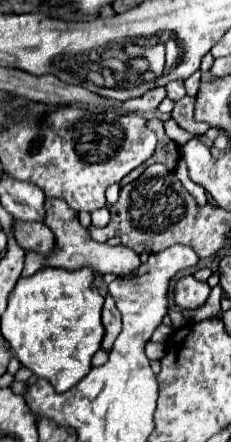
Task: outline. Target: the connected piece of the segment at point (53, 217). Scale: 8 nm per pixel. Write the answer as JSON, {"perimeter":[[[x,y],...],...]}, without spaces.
{"perimeter":[[[47,199],[45,201],[45,211],[47,211],[47,217],[45,217],[45,225],[55,233],[55,253],[51,257],[39,257],[37,253],[27,253],[25,255],[25,267],[23,267],[23,273],[21,277],[29,277],[33,273],[37,273],[39,269],[43,267],[61,267],[61,269],[67,269],[67,271],[77,271],[77,269],[83,269],[83,267],[89,267],[93,269],[95,273],[115,273],[115,275],[129,275],[133,273],[141,261],[139,261],[139,255],[123,245],[119,247],[111,247],[107,243],[95,243],[89,235],[89,229],[81,227],[79,225],[79,219],[77,219],[77,213],[73,209],[67,207],[65,201],[51,201]]]}

